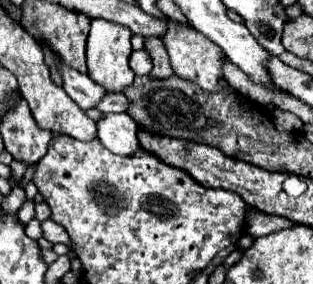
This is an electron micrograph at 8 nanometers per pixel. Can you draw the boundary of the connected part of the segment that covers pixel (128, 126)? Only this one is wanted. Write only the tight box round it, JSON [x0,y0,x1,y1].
[98,113,138,157]

